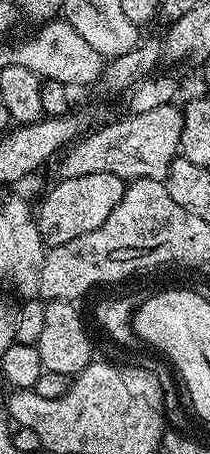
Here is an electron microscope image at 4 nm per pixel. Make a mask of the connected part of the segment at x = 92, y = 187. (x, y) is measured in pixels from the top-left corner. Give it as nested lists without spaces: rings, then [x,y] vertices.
[[[86,173],[86,177],[70,177],[60,179],[44,195],[40,208],[35,208],[38,233],[42,237],[45,248],[66,245],[66,241],[74,241],[74,237],[82,237],[82,233],[90,233],[110,217],[114,205],[122,201],[125,180],[114,173]]]

